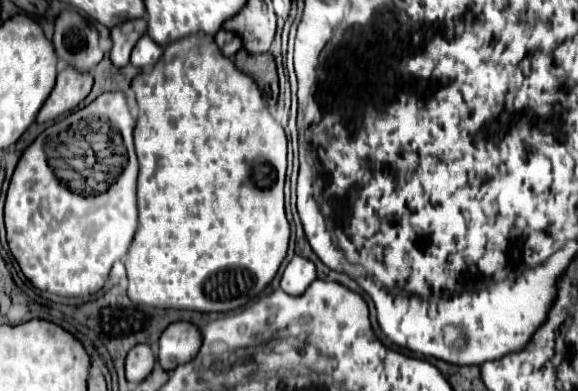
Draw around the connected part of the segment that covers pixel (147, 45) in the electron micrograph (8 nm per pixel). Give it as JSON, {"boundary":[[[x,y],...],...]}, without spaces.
{"boundary":[[[143,35],[143,39],[139,39],[139,43],[135,45],[135,49],[131,53],[131,65],[139,67],[139,69],[153,67],[161,55],[163,55],[163,47],[153,43],[147,35]]]}

